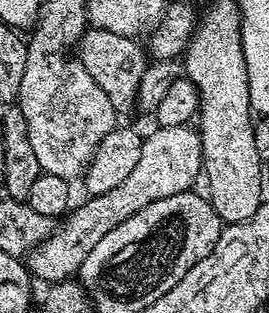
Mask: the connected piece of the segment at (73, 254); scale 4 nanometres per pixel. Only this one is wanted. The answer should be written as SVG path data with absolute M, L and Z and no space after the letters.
M190 125L154 127L150 134L145 134L140 147L140 163L136 163L136 168L118 186L112 187L112 191L87 196L87 201L79 209L71 208L54 232L30 250L24 261L26 268L37 280L39 277L45 283L71 280L84 259L88 259L88 251L92 251L108 231L120 227L124 219L132 219L136 211L144 211L144 207L156 203L156 199L168 199L168 195L193 190L194 180L197 177L199 180L203 173L202 134L197 128Z

